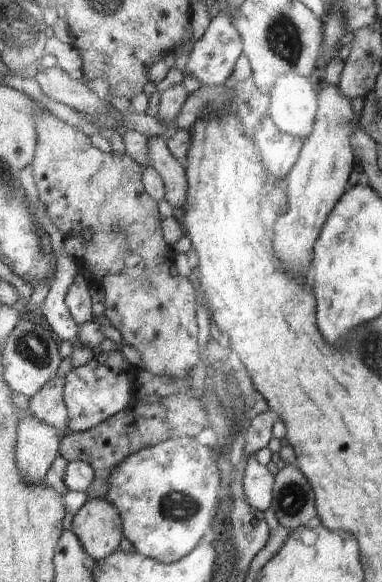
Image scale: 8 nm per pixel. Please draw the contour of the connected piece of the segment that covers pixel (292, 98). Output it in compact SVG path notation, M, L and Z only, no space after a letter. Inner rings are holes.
M287 73L274 82L273 88L267 94L270 98L268 116L286 135L297 137L304 141L314 130L318 110L318 84L316 78Z

